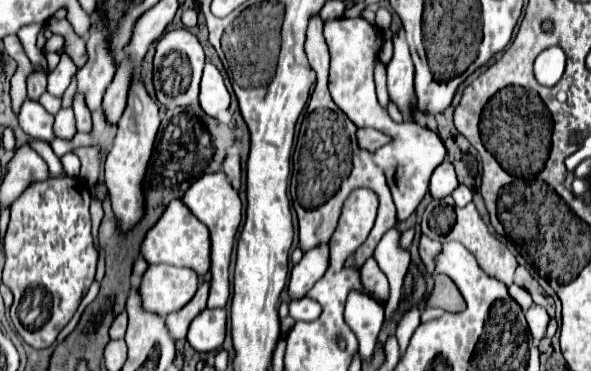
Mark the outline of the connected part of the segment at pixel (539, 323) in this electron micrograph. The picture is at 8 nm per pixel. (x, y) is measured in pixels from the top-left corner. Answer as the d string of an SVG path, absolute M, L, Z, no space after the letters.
M532 305L530 309L524 311L526 315L526 321L528 321L528 329L532 333L532 339L536 341L536 345L540 343L540 339L544 337L546 333L546 325L548 325L548 313L544 307L540 305Z

